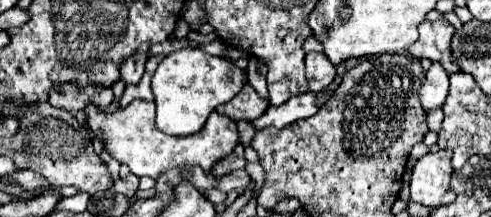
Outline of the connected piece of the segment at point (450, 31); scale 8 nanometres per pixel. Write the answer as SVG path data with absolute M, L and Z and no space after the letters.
M425 20L419 26L419 40L409 48L409 54L415 58L429 58L431 62L441 62L451 74L459 72L461 68L453 60L451 54L451 40L455 34L455 26L447 20Z

